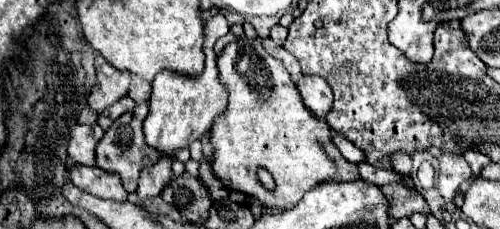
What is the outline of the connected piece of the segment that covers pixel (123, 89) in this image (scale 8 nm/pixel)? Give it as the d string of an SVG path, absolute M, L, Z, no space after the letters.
M96 56L94 68L96 68L96 86L90 92L88 104L96 112L102 112L104 108L112 106L116 100L120 100L120 96L128 92L130 72L112 68L112 64L104 60L104 56Z

